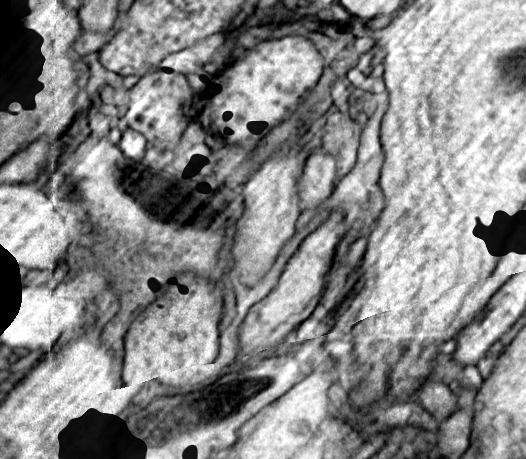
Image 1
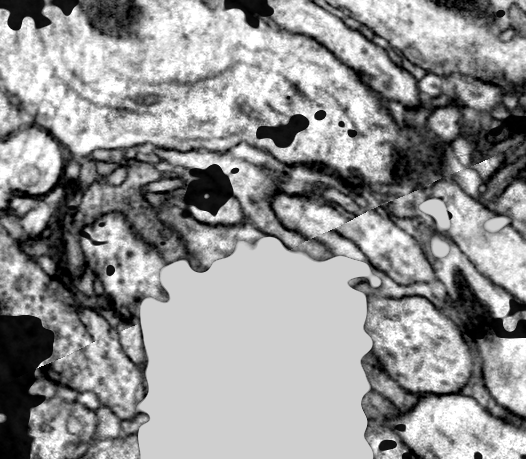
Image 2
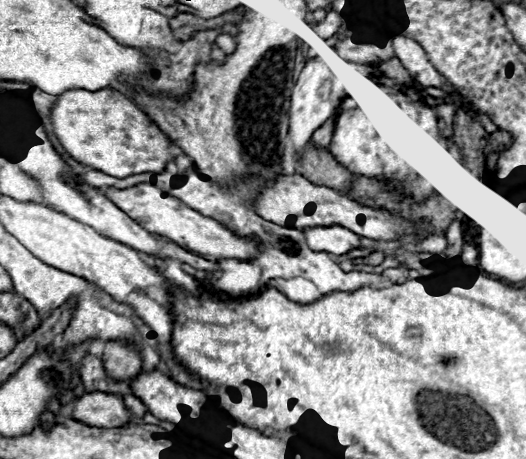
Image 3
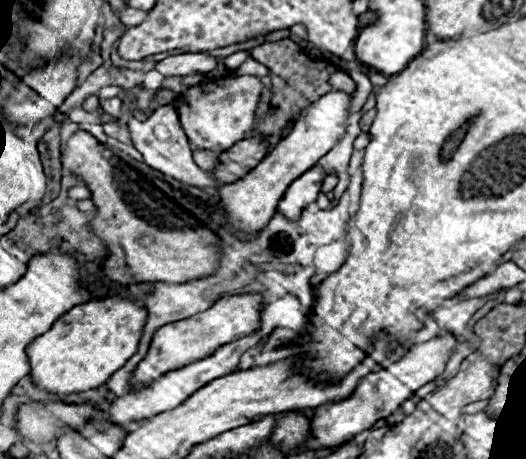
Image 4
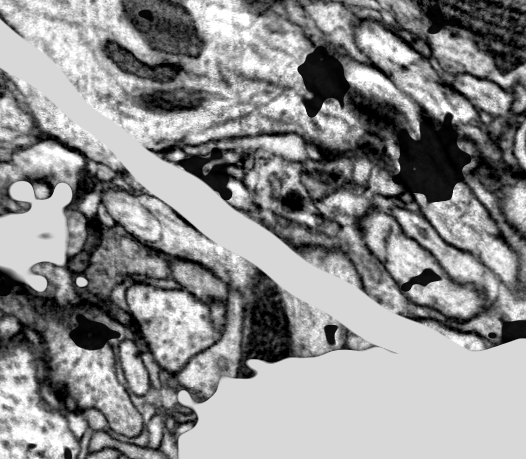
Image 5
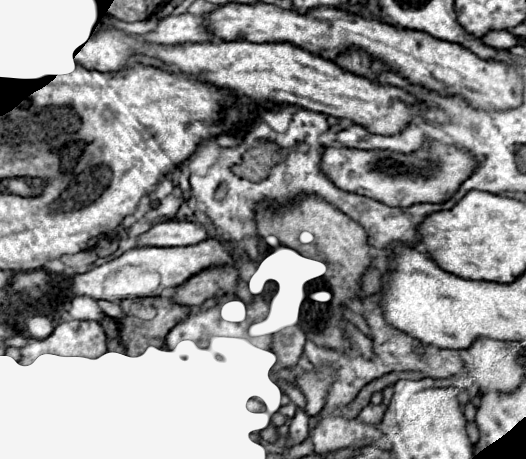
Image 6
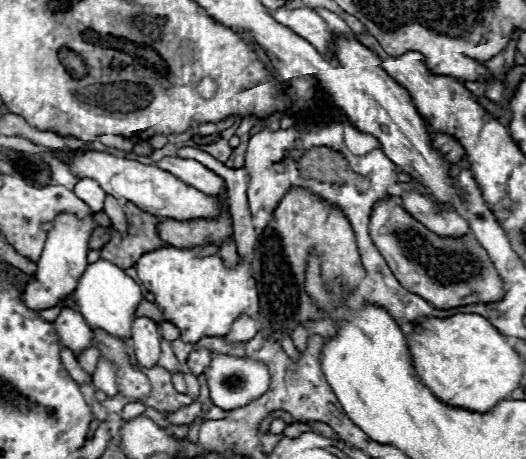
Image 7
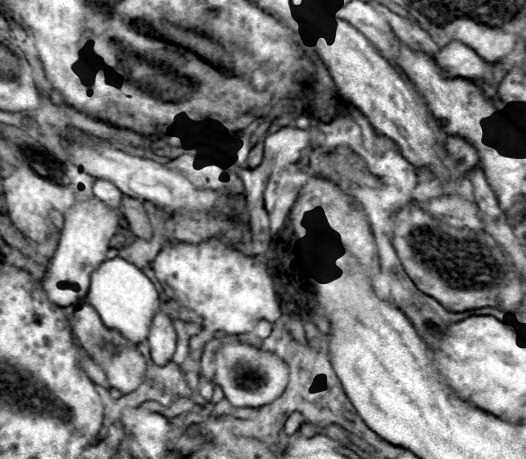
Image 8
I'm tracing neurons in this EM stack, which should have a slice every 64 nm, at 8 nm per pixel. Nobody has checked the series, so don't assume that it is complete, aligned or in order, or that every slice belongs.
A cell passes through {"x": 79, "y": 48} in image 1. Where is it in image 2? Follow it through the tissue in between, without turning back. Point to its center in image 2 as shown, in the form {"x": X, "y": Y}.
{"x": 108, "y": 427}

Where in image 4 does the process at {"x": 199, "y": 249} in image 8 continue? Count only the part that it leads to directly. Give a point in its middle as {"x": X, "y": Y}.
{"x": 215, "y": 115}

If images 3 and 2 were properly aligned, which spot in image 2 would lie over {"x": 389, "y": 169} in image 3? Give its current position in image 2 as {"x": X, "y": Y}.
{"x": 133, "y": 265}

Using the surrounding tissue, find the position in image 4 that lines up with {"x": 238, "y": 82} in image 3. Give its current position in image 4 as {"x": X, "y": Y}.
{"x": 111, "y": 202}

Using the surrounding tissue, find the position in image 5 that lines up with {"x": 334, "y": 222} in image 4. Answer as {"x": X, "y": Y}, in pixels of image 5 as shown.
{"x": 259, "y": 156}

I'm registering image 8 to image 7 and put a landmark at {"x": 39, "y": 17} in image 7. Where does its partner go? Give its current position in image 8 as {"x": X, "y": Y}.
{"x": 91, "y": 7}

